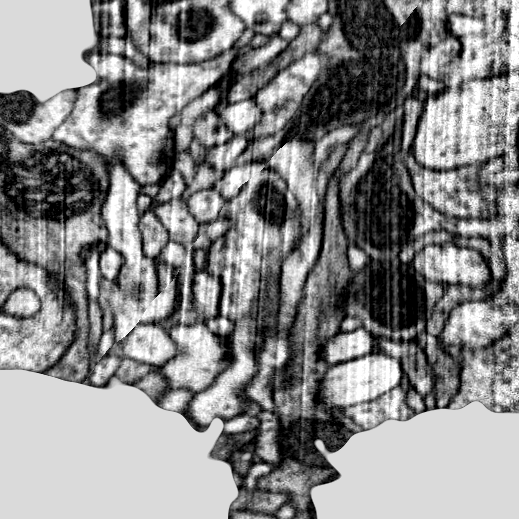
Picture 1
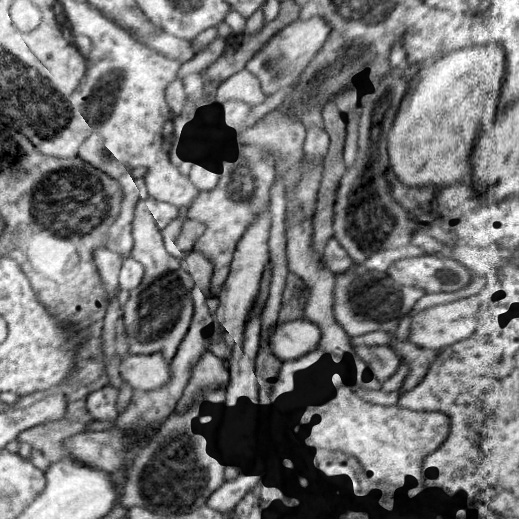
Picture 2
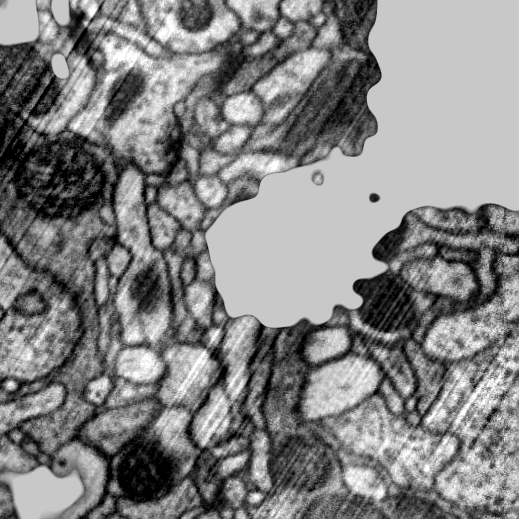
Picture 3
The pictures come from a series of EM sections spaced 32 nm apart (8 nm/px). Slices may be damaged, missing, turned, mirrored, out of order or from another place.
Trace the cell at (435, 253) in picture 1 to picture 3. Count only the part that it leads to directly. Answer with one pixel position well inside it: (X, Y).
(439, 277)

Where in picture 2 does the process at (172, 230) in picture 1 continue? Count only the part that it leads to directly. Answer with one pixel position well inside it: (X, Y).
(121, 111)

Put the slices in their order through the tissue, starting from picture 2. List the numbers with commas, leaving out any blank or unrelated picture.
2, 3, 1

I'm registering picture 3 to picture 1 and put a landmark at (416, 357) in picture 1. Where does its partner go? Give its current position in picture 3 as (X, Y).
(398, 361)

